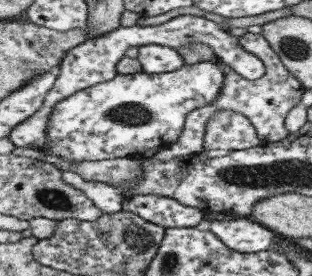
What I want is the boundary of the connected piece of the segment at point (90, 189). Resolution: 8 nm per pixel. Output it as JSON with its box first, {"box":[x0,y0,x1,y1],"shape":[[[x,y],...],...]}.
{"box":[62,171,124,214],"shape":[[[71,171],[63,172],[62,178],[67,185],[80,189],[103,213],[112,214],[122,210],[124,197],[117,186],[101,181],[89,181],[83,179],[77,172]]]}

